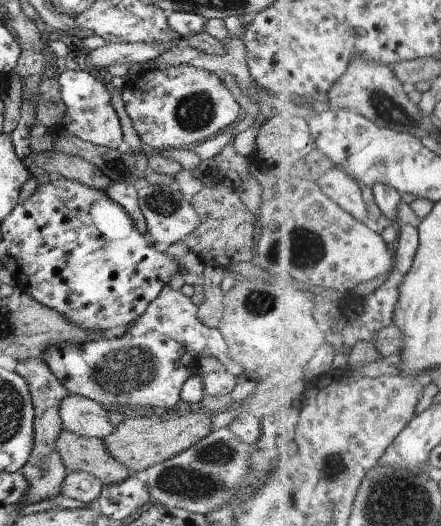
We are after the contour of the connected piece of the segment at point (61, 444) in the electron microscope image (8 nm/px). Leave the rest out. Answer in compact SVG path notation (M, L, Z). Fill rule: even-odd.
M62 429L54 445L67 472L86 472L105 485L121 482L132 474L107 452L101 439Z

